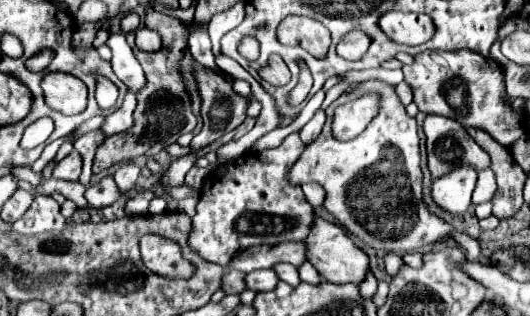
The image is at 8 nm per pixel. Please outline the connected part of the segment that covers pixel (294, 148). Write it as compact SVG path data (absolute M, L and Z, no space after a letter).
M295 132L295 134L289 134L283 140L283 144L277 148L269 148L263 152L251 152L251 154L247 152L215 168L215 172L209 174L207 182L203 184L203 194L199 198L197 214L193 218L193 228L189 234L189 248L199 252L199 256L207 258L209 262L227 264L235 254L239 254L239 250L245 250L247 246L279 244L285 240L303 240L303 234L307 234L307 222L311 222L313 208L305 200L301 186L289 182L287 178L287 170L297 162L303 148L305 144Z

